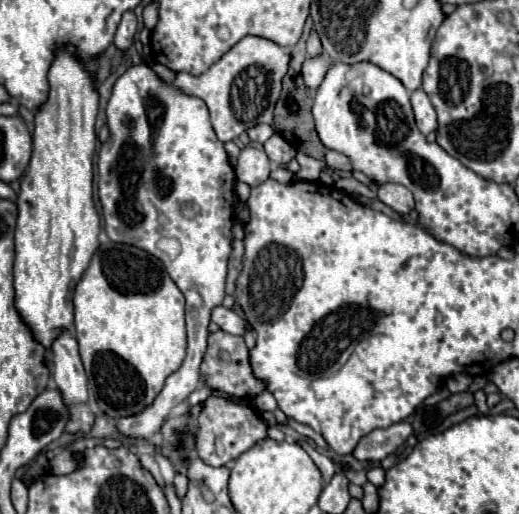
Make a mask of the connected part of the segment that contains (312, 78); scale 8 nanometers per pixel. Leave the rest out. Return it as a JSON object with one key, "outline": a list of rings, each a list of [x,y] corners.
{"outline":[[[309,58],[309,60],[305,60],[301,74],[303,74],[303,80],[305,80],[307,88],[315,90],[321,84],[327,70],[329,70],[329,62],[325,58]]]}

